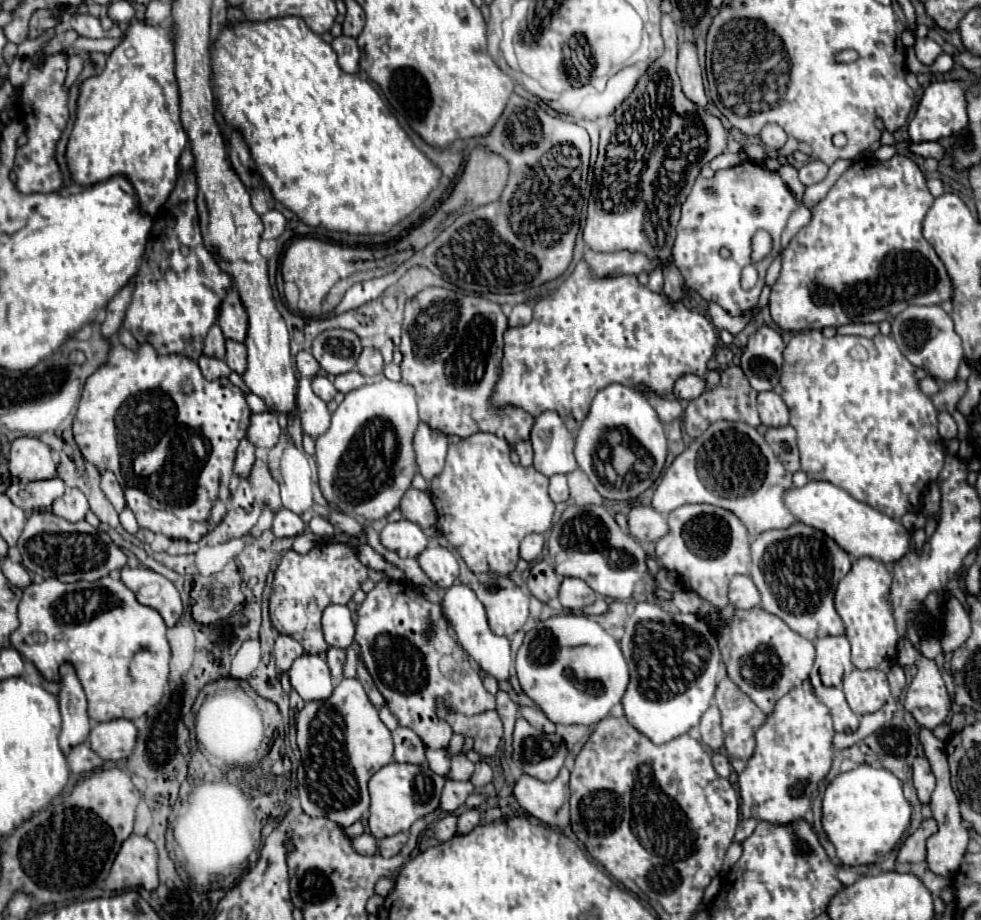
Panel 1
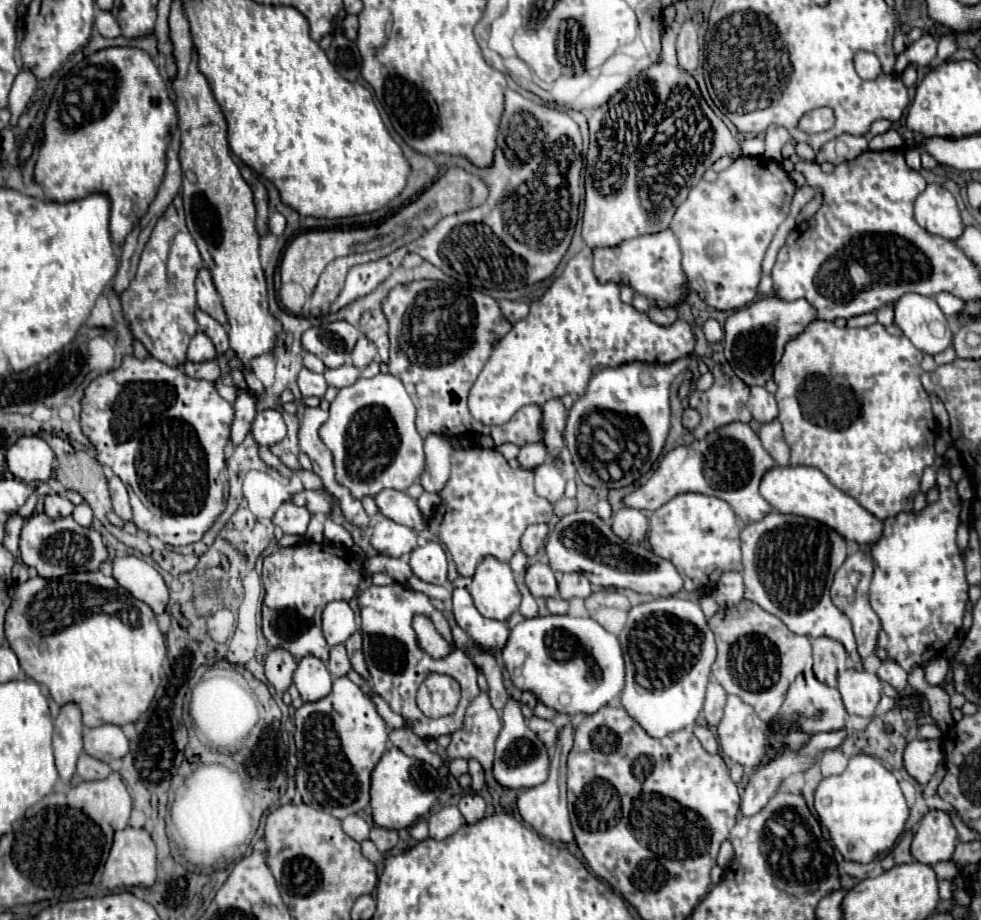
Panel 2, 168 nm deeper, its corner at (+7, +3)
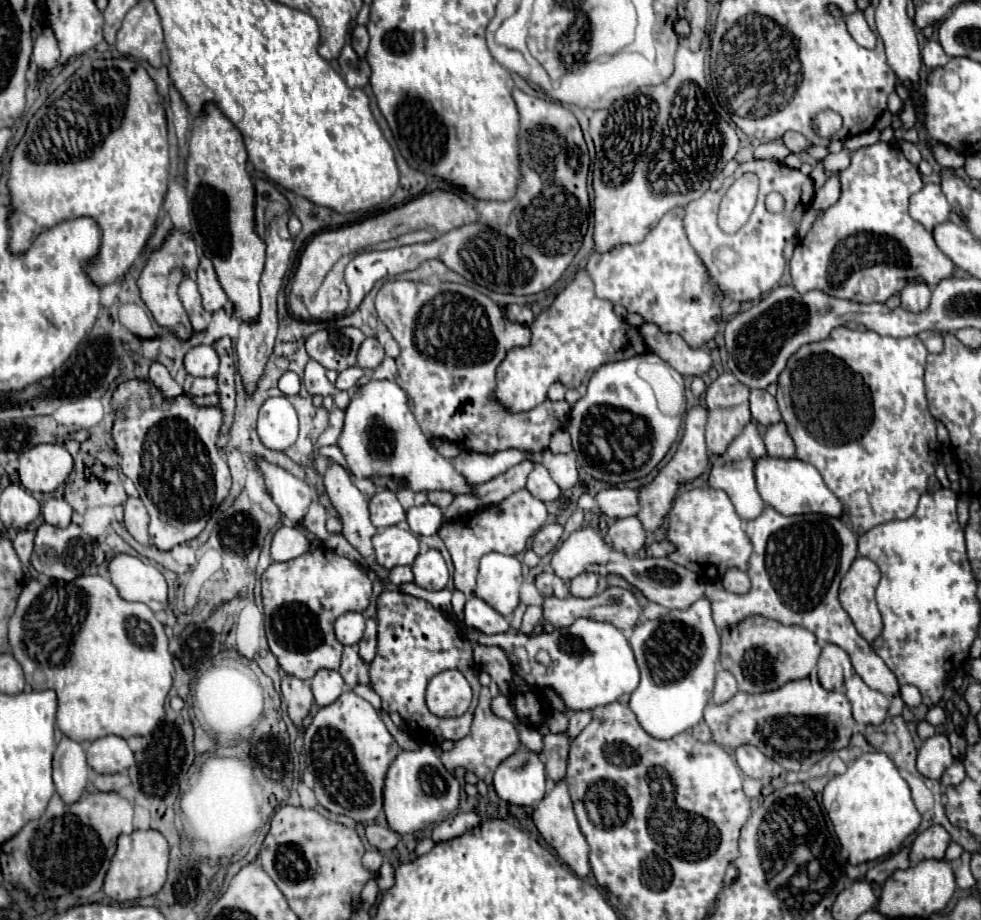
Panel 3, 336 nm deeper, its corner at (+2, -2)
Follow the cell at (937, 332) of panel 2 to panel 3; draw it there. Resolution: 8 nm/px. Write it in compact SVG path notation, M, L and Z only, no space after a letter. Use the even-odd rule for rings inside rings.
M908 281L900 291L900 297L906 311L924 311L924 307L928 307L930 287L922 281Z

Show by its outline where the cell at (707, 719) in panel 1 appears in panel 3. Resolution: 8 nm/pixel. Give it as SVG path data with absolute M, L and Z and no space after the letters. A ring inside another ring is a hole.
M720 669L718 675L716 675L716 687L714 687L712 701L714 703L724 703L724 699L730 699L736 691L738 691L738 687L736 687L734 675L728 669Z

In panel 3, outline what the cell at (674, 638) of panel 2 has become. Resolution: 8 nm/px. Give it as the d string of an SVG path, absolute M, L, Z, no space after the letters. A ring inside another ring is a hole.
M704 597L696 601L692 607L688 607L688 611L670 611L660 619L638 623L630 643L642 673L640 685L630 697L630 709L638 717L638 723L644 727L644 731L656 739L670 739L672 735L690 731L694 725L698 725L714 689L716 661L720 657L720 635L712 619L708 599Z

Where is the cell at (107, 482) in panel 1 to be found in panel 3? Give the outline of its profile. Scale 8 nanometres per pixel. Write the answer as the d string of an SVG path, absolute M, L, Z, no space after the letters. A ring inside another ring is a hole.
M128 497L128 501L124 503L124 525L130 531L130 535L142 545L150 545L148 523L150 517L144 503L138 497Z

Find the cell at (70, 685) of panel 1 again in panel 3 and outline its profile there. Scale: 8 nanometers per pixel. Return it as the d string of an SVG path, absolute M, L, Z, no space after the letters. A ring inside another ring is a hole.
M62 737L54 753L54 787L64 803L76 803L88 783L88 763L84 759L84 749L80 743Z

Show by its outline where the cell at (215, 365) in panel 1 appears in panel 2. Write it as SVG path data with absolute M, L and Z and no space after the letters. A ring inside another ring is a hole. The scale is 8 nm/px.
M215 360L207 362L187 362L185 364L185 374L191 378L201 378L201 380L211 380L215 382L219 378L219 366Z

